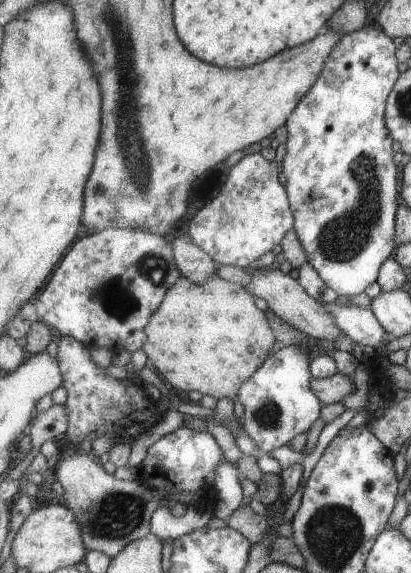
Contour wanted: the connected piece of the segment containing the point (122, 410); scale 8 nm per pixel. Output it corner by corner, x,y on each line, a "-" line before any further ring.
69,337
60,338
57,362
63,374
62,386
67,390
65,410
69,416
69,424
64,441
75,447
81,445
85,438
95,441
106,436
118,443
132,444
154,424
157,424
159,412
157,404
153,404
141,390
141,386
116,380
105,374
105,370
93,364
89,348
80,341

